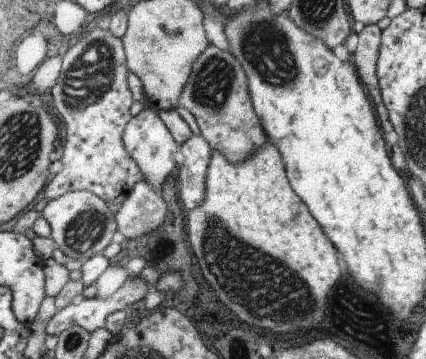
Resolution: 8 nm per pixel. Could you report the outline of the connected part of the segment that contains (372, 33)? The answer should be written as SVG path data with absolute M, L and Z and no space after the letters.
M366 26L357 35L357 46L352 53L355 70L359 72L359 82L367 86L367 94L375 102L375 110L378 111L379 126L383 126L383 138L387 138L389 144L395 144L395 134L388 122L386 107L382 104L382 96L379 92L377 77L375 76L375 62L378 59L378 49L381 31L375 26Z

